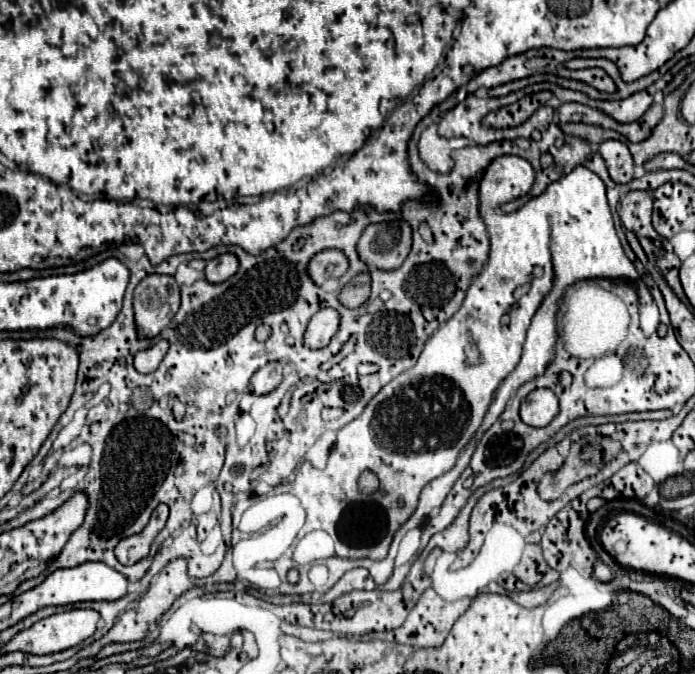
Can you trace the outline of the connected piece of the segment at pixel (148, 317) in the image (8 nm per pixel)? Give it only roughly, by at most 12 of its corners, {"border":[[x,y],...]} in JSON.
{"border":[[152,273],[134,289],[140,337],[156,337],[180,307],[180,285]]}

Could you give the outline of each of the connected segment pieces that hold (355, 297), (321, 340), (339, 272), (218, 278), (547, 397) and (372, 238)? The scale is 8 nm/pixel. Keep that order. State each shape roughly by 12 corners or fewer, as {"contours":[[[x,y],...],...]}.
{"contours":[[[358,273],[338,295],[344,307],[370,297],[370,273]],[[320,309],[308,323],[304,345],[322,349],[340,329],[336,309]],[[338,249],[316,253],[308,273],[316,285],[348,271],[348,257]],[[234,253],[208,261],[204,273],[210,283],[222,283],[236,273]],[[534,389],[520,405],[520,419],[546,427],[558,415],[550,389]],[[404,219],[372,223],[358,241],[366,265],[398,269],[412,247]]]}

